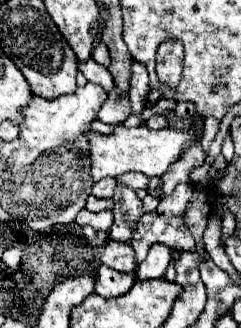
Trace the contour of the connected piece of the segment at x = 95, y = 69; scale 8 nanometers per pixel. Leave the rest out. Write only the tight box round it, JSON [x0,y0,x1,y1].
[77,58,115,92]

